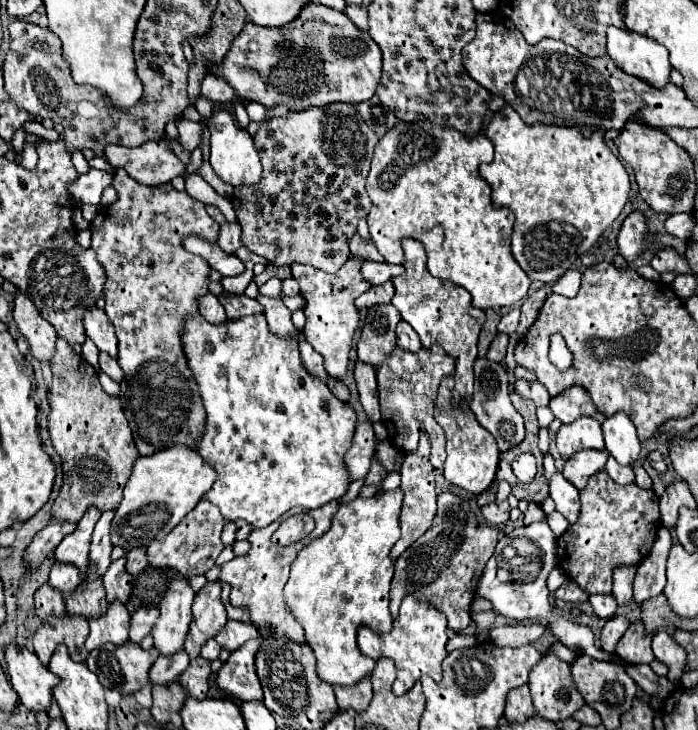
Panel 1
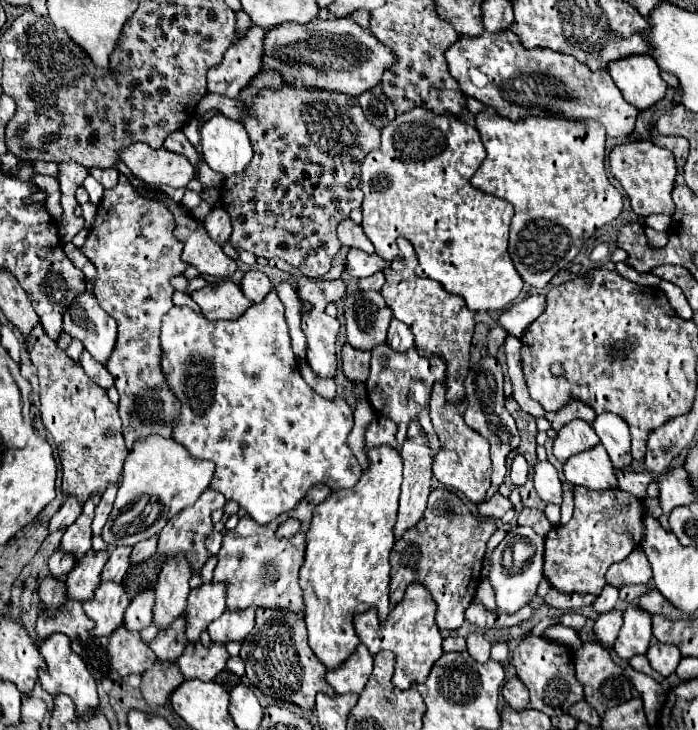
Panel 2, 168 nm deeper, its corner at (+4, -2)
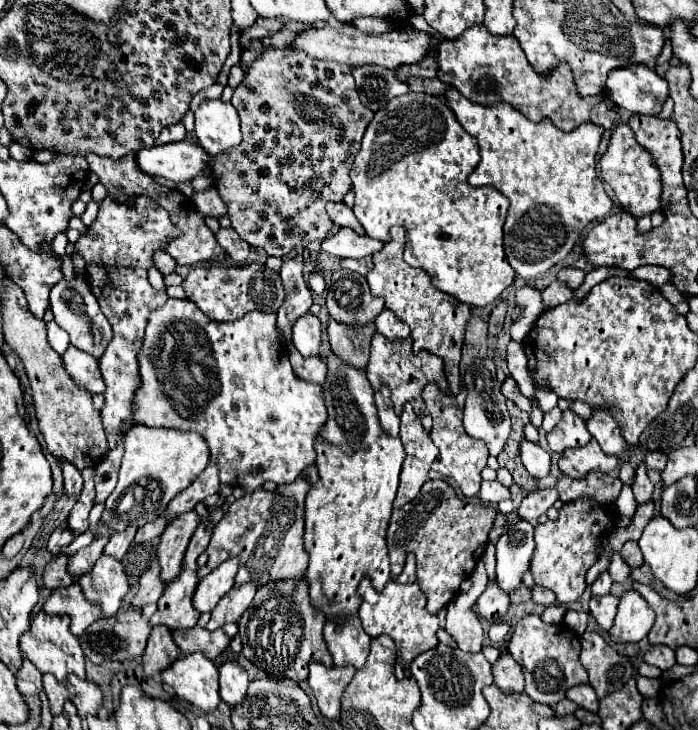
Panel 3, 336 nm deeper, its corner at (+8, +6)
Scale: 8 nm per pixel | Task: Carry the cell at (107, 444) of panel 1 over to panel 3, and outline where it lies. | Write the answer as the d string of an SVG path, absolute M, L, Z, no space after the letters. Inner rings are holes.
M5 278L5 294L1 310L3 310L5 342L11 346L13 352L19 354L25 372L29 376L33 402L37 408L37 420L45 436L47 450L57 460L71 462L77 470L95 466L95 460L99 464L99 460L109 452L109 444L101 424L101 412L95 410L93 406L93 394L87 392L87 388L79 388L79 384L75 384L71 376L67 376L67 370L63 368L63 358L47 344L45 322L31 316L21 288L13 284L9 278Z

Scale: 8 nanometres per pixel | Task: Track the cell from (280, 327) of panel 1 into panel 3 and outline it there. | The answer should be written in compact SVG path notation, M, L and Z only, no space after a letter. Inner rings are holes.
M221 228L221 230L217 232L217 242L219 242L219 244L223 246L223 250L233 258L235 264L245 266L245 264L249 262L251 246L249 246L245 240L241 240L233 228L227 228L227 230Z

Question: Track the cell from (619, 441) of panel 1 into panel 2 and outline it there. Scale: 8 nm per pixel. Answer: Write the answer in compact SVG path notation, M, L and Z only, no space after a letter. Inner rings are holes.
M599 414L593 422L593 430L597 432L601 444L605 446L615 468L625 470L631 464L631 436L625 420L611 414Z

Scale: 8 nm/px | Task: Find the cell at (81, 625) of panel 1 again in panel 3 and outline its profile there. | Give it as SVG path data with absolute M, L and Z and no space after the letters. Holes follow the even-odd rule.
M71 584L67 588L57 588L51 592L43 610L49 614L69 616L71 618L71 634L79 636L87 626L91 626L101 614L99 608L85 600L79 584Z

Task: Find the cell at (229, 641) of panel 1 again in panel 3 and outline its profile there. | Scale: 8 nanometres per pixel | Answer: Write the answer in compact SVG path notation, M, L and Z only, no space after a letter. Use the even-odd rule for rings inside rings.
M247 582L241 586L231 588L215 606L215 610L211 612L211 620L207 624L207 630L217 630L223 628L229 622L239 622L239 616L243 616L243 612L249 608L253 596L255 596L257 586Z

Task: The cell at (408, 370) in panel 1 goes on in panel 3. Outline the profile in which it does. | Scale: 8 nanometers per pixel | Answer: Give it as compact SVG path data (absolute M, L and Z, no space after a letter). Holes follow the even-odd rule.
M375 332L373 340L371 340L371 358L367 364L367 378L373 386L373 390L379 390L381 386L387 386L391 390L391 400L393 400L397 414L401 412L405 402L411 402L423 428L429 432L431 430L431 416L425 410L425 402L421 398L421 392L423 392L425 384L429 384L429 382L441 382L441 388L447 388L447 380L445 380L445 372L443 372L443 360L439 360L439 356L435 356L427 350L415 354L411 348L411 342L413 342L411 338L391 342L383 334Z

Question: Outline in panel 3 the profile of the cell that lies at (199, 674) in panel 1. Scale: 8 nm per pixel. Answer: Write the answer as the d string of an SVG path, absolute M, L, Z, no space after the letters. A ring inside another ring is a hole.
M191 628L191 630L175 630L173 640L181 650L181 656L189 656L193 652L203 652L209 660L215 660L227 646L229 636L223 630L209 632L205 628Z

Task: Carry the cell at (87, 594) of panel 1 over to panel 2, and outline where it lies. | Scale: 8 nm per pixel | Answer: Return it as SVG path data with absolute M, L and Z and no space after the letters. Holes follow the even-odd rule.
M107 550L101 552L87 552L87 556L79 558L73 570L67 574L65 584L67 584L67 596L69 600L91 600L91 592L95 592L97 584L101 582L101 570L107 562L109 554Z

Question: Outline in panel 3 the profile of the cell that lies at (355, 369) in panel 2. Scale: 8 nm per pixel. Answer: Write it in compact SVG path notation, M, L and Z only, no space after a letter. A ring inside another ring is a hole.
M329 318L327 334L333 352L345 360L349 366L355 366L359 370L365 370L369 360L369 344L375 332L375 324L369 326L353 326L347 328L333 318Z

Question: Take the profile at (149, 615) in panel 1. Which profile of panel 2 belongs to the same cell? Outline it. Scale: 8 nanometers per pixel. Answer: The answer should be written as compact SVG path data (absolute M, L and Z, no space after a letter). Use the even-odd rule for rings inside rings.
M153 588L137 594L125 610L125 626L129 630L143 630L153 622Z

